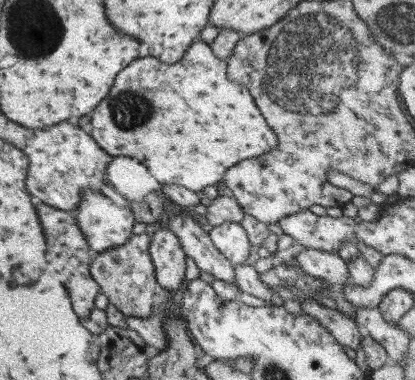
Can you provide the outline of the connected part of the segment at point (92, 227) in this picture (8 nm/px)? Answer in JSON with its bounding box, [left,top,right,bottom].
[74,189,135,253]

